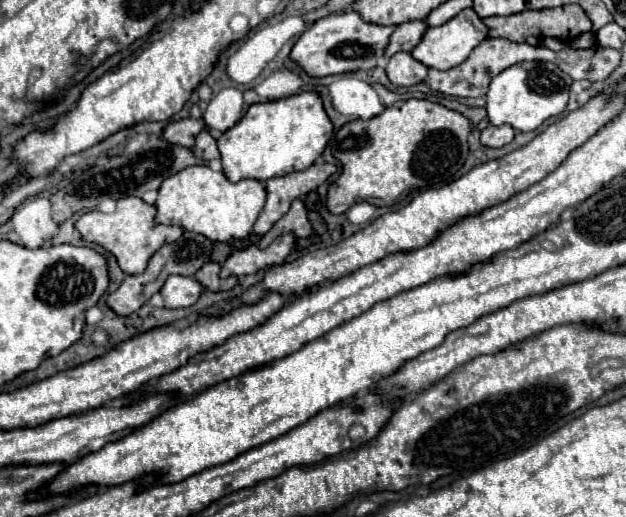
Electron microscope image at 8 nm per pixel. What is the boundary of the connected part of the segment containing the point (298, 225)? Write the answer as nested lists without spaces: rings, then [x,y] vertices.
[[[296,199],[296,201],[292,203],[290,211],[288,211],[278,223],[274,223],[274,227],[260,239],[258,245],[264,249],[264,247],[268,247],[278,235],[288,233],[288,231],[296,233],[296,237],[310,237],[310,235],[312,235],[312,225],[310,225],[310,221],[308,221],[306,207],[304,207],[304,203],[302,203],[300,199]]]

